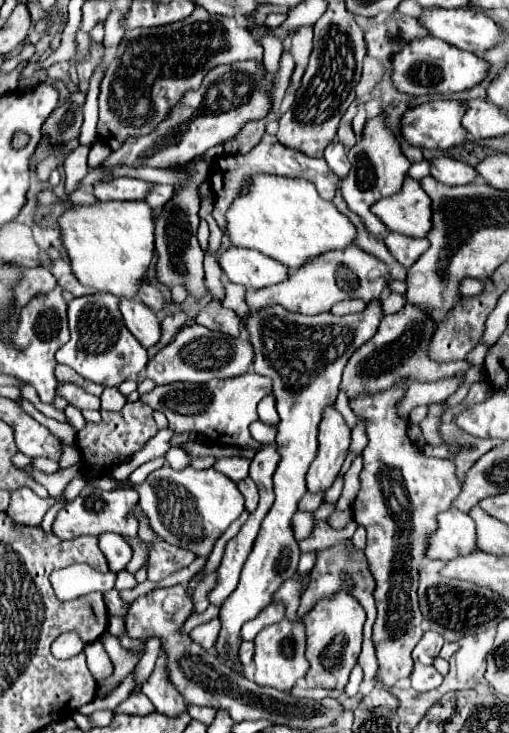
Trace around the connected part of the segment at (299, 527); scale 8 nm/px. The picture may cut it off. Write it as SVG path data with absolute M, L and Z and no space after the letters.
M299 511L299 513L295 515L295 519L293 519L295 537L297 537L299 541L305 539L305 537L309 537L309 535L313 533L313 529L315 529L315 523L317 523L317 519L315 519L313 513L303 513L303 511Z

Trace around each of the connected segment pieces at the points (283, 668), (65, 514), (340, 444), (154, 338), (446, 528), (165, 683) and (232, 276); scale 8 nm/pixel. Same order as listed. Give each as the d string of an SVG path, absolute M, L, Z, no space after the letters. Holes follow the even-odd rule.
M287 623L287 627L265 627L255 637L255 675L257 685L267 685L279 691L289 691L297 679L305 677L309 663L305 659L305 627L303 623ZM279 637L279 639L277 639Z
M87 485L79 497L67 507L63 507L53 523L53 533L61 539L77 539L81 535L101 535L105 531L135 537L137 535L137 519L133 515L133 507L137 505L139 495L133 489L117 489L117 491L103 491L95 485Z
M335 405L325 407L323 421L319 425L319 451L307 471L309 491L327 491L333 485L349 453L349 443L351 429L347 427L343 415L335 409Z
M121 299L121 313L123 313L127 329L135 335L135 339L145 349L151 349L159 343L159 339L161 339L161 321L139 299Z
M449 507L439 515L439 529L429 539L429 559L455 559L477 549L475 521L469 513Z
M161 653L157 659L153 675L143 685L143 693L153 701L153 705L157 707L159 713L163 713L167 717L175 717L175 715L181 715L185 711L185 701L179 695L179 691L171 685L171 681L167 679L165 665L167 665L165 653Z
M243 247L227 249L221 255L219 265L229 281L245 285L247 289L263 289L285 281L289 275L289 267L283 267L283 263Z

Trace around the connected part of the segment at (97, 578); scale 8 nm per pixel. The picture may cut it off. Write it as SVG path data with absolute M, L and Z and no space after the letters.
M69 565L51 575L51 585L59 599L69 601L87 595L91 591L101 591L101 593L111 591L115 585L115 575L117 573L113 571L99 573L89 565Z

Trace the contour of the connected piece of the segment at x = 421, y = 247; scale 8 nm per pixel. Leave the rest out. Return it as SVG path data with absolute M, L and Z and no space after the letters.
M389 233L385 237L385 245L389 247L391 255L403 265L403 267L411 267L419 255L429 247L427 239L411 239L409 235L399 235L399 233Z

